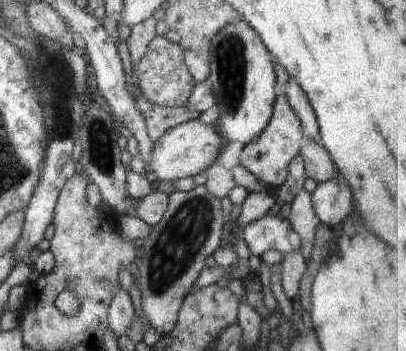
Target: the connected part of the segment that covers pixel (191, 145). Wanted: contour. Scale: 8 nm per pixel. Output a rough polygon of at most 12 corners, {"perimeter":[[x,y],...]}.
{"perimeter":[[200,119],[153,143],[154,181],[191,178],[216,164],[225,142]]}

